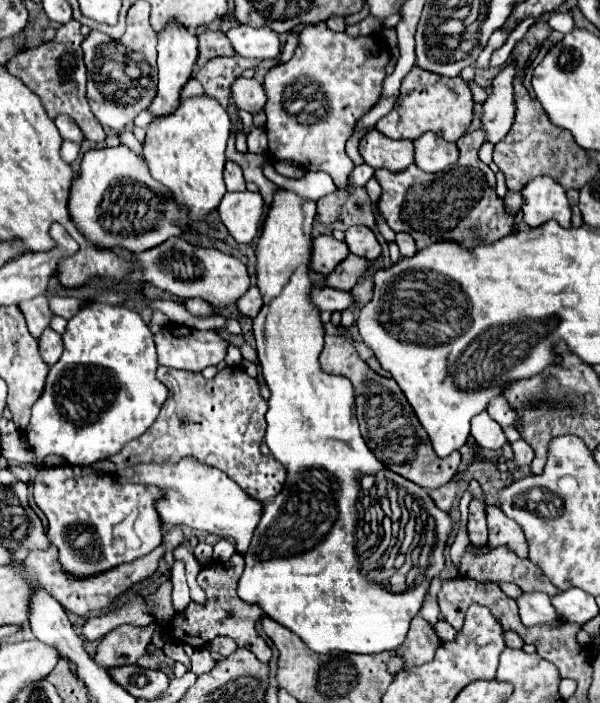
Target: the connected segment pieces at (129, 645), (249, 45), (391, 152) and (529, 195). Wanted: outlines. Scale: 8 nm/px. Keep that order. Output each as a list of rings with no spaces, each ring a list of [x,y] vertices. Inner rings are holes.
[[[126,624],[122,628],[116,628],[98,644],[94,660],[108,670],[134,664],[146,652],[152,632],[152,626],[130,628],[130,624]]]
[[[238,24],[226,32],[236,54],[244,58],[276,58],[280,54],[280,38],[270,28],[252,28]]]
[[[372,128],[360,140],[360,154],[372,168],[388,168],[400,172],[414,162],[414,146],[410,140],[390,140]]]
[[[538,176],[522,188],[522,216],[530,228],[556,220],[562,228],[570,226],[570,204],[566,190],[548,176]]]

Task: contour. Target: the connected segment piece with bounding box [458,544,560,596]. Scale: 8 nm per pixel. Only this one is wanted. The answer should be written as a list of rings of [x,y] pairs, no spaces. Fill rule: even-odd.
[[[472,544],[466,546],[462,558],[460,558],[460,566],[458,572],[462,576],[470,576],[472,580],[478,582],[514,582],[516,586],[522,588],[522,592],[546,592],[548,596],[556,596],[560,590],[540,572],[540,568],[536,564],[532,564],[528,558],[518,558],[514,552],[510,552],[508,548],[488,548],[486,552],[482,552],[482,556],[470,556],[470,548]]]

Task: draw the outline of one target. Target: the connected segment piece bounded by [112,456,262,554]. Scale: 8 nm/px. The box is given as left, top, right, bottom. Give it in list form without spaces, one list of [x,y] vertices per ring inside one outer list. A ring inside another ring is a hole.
[[[186,456],[176,464],[174,462],[152,464],[150,470],[144,474],[136,472],[136,468],[126,468],[122,472],[116,472],[112,478],[114,482],[122,484],[142,482],[158,486],[162,490],[162,498],[156,500],[156,512],[160,514],[164,528],[184,524],[194,530],[216,534],[220,538],[234,538],[236,550],[240,554],[248,550],[250,538],[262,514],[262,504],[258,500],[246,496],[246,492],[236,482],[232,482],[224,472],[206,464],[198,464],[198,460],[194,460],[192,456]]]

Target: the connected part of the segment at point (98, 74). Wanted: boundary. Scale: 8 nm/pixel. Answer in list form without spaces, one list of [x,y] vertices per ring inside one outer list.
[[[136,2],[128,10],[128,28],[118,40],[98,30],[92,30],[82,42],[84,62],[88,68],[86,98],[98,122],[116,134],[128,130],[134,118],[150,106],[150,100],[154,100],[156,82],[158,82],[158,68],[156,68],[158,38],[156,32],[150,28],[148,18],[150,18],[150,4]]]

